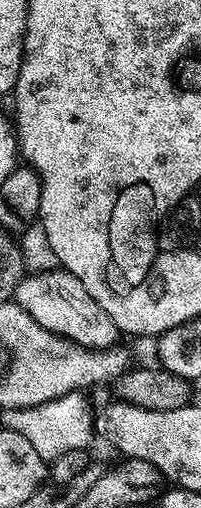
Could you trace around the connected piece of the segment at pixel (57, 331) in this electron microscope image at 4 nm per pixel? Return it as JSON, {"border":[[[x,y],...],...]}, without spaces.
{"border":[[[57,270],[23,275],[18,283],[16,302],[33,320],[40,322],[44,330],[54,336],[63,336],[82,348],[113,348],[119,343],[120,333],[110,315],[71,272]]]}

